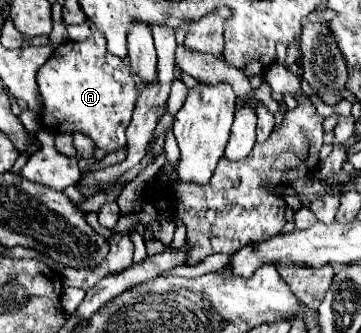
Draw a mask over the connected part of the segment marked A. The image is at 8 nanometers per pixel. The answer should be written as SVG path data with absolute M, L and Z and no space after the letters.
M95 32L91 38L83 42L65 42L57 46L53 56L37 72L37 84L43 98L41 120L43 124L47 124L47 128L53 134L83 132L93 138L97 148L103 148L107 152L125 148L125 130L129 126L129 120L137 102L137 88L135 88L135 82L131 78L127 64L121 58L107 52L107 40L101 32Z

